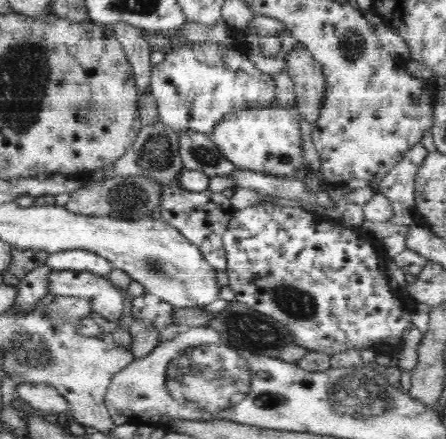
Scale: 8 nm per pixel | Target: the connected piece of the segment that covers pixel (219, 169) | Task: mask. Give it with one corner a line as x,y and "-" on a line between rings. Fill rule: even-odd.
194,130
179,131
179,155
183,168
197,170
209,177
229,176
237,166
222,156
210,140
210,134

